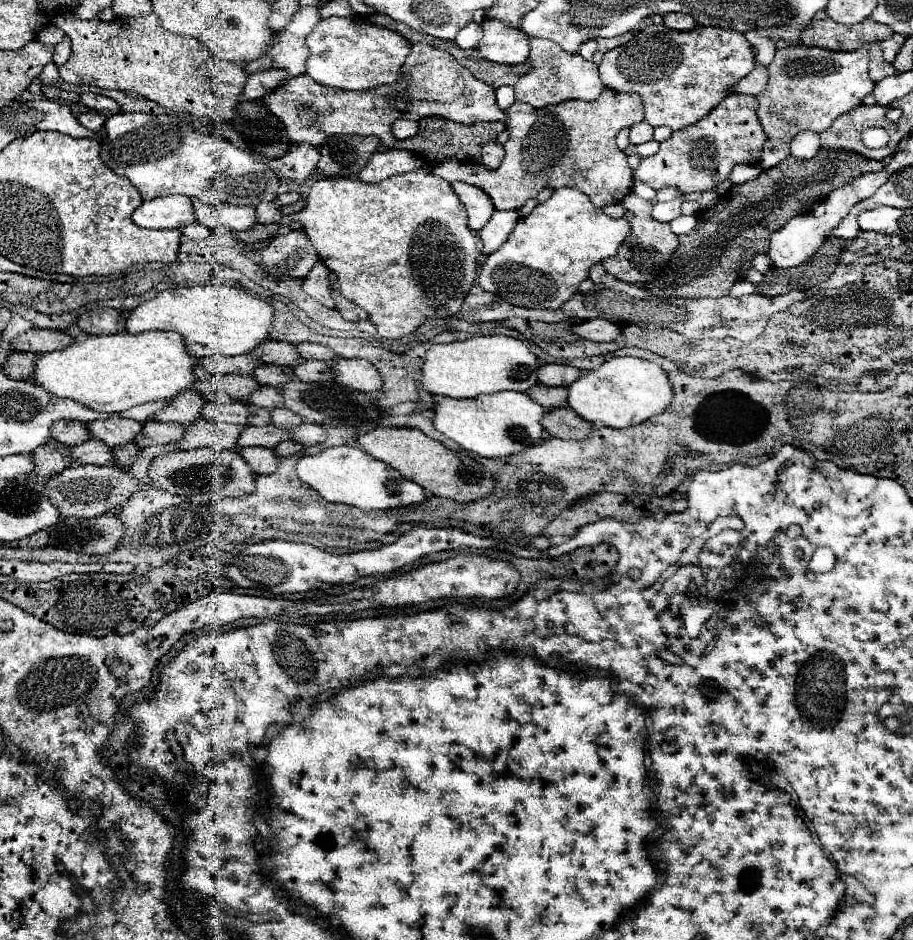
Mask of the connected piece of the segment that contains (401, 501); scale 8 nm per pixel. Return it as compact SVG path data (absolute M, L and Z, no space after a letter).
M355 444L325 448L323 452L313 454L313 456L301 456L297 462L297 476L305 484L315 488L321 494L321 498L329 502L349 504L361 510L401 508L401 506L421 504L427 498L425 490L419 484L405 480L389 464L369 456L363 450L357 450Z

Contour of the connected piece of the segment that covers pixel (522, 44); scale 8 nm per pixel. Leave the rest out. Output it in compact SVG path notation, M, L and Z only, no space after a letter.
M485 18L481 24L483 38L477 46L483 58L499 64L521 64L529 58L529 36L507 22Z

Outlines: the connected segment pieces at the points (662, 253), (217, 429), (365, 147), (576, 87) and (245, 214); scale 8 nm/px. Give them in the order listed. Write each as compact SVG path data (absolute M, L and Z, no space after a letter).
M629 194L623 202L621 202L629 212L633 212L635 216L631 218L633 222L633 230L631 236L625 238L625 242L621 244L617 256L603 260L603 266L609 274L613 274L615 278L627 282L627 284L645 284L655 280L655 276L659 274L659 270L663 268L663 264L671 258L671 254L677 248L677 236L671 232L671 226L667 222L657 222L651 218L651 202L637 198L635 194Z
M197 420L197 424L185 426L185 436L179 442L181 450L191 448L213 448L213 450L227 450L237 446L237 438L241 434L241 426L215 422L215 420Z
M329 136L329 140L321 144L317 170L329 178L355 176L377 148L377 136Z
M531 38L531 72L521 76L515 84L515 100L527 102L533 108L543 108L549 104L559 104L565 100L595 100L601 90L605 88L601 84L597 64L591 60L585 60L581 54L569 54L551 40L543 38Z
M195 200L193 210L197 216L197 222L201 222L207 228L227 226L239 232L239 230L249 230L257 224L253 206L229 206L229 204L207 206L207 204L201 204L201 200Z

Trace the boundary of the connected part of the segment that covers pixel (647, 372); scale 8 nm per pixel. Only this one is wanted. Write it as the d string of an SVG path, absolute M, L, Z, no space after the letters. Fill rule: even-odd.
M613 356L595 370L585 372L577 382L569 386L567 404L585 420L595 426L627 428L641 424L661 414L673 402L673 386L665 370L653 362L641 358Z

